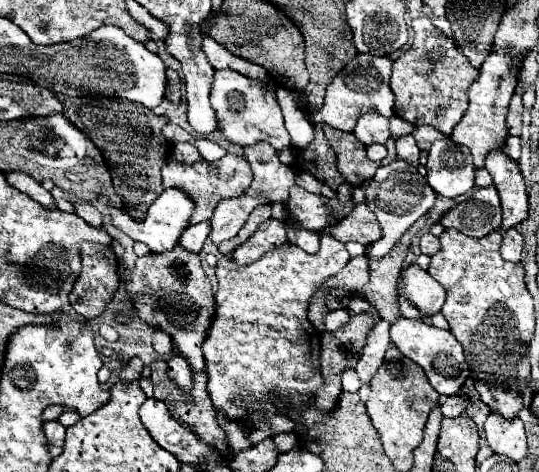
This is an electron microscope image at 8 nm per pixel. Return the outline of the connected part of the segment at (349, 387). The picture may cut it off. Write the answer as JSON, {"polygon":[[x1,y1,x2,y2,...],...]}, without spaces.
{"polygon":[[354,368,344,370,344,374,342,374,342,388,344,388,346,392,358,392,358,388,360,388,360,378,358,378,358,374,356,374]]}

